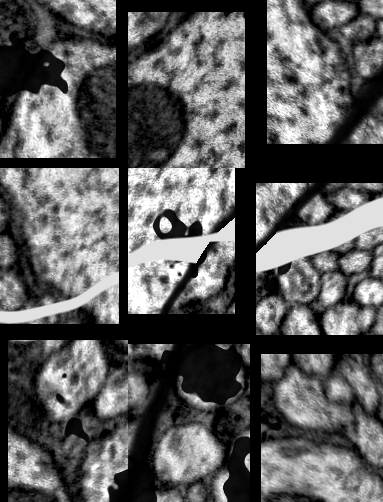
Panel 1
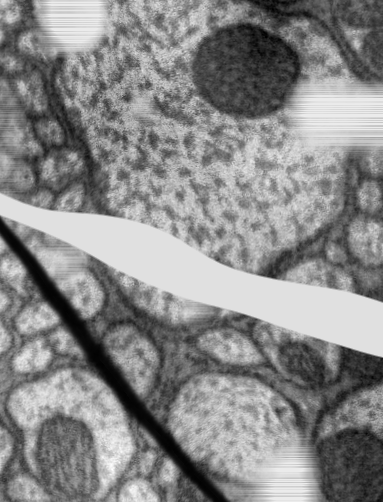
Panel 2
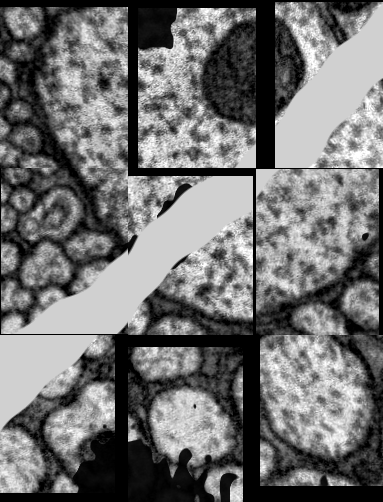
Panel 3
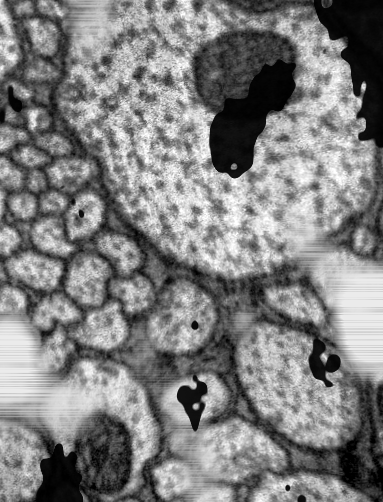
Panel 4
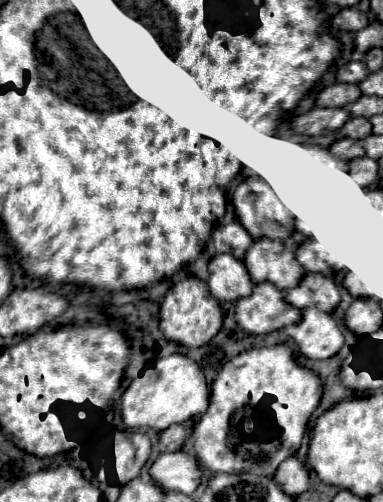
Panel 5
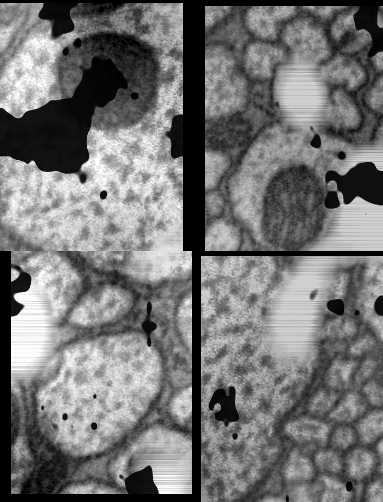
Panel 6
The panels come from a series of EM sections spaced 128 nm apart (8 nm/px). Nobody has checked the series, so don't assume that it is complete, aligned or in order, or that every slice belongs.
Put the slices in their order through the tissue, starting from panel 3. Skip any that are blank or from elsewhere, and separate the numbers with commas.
3, 5, 1, 4, 6, 2

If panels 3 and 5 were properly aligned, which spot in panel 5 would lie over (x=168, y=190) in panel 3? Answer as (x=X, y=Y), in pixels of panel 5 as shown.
(x=165, y=184)

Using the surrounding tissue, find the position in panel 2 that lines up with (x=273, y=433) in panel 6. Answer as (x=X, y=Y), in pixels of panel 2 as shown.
(x=92, y=169)

